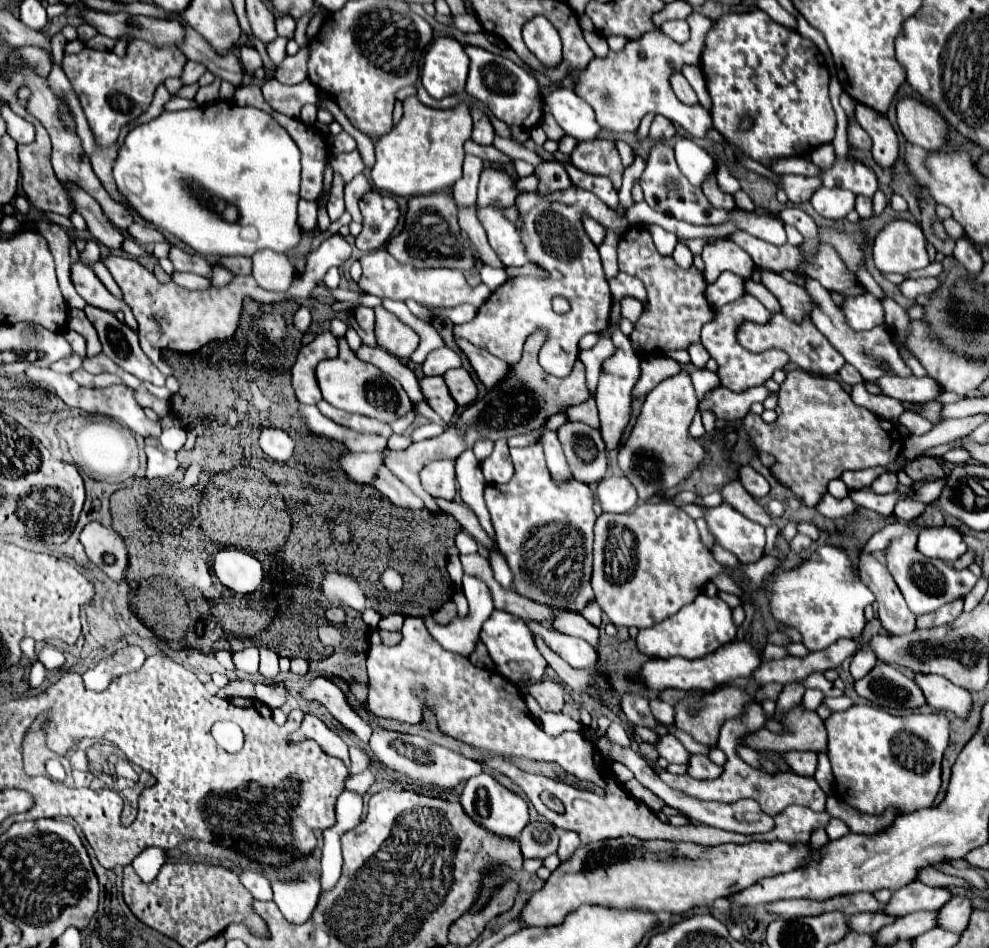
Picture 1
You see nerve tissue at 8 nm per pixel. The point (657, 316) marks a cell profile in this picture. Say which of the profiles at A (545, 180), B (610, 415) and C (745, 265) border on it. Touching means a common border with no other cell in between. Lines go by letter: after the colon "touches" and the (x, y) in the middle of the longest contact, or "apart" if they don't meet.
A: apart
B: touches (634, 347)
C: touches (704, 278)

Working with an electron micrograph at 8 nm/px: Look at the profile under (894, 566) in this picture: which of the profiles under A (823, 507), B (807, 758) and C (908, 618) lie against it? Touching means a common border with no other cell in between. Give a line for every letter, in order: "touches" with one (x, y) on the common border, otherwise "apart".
A: apart
B: apart
C: touches (899, 591)

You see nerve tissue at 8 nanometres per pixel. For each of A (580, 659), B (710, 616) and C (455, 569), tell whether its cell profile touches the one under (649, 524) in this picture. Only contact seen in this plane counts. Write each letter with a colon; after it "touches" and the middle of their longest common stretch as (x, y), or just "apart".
A: apart
B: touches (672, 614)
C: apart

